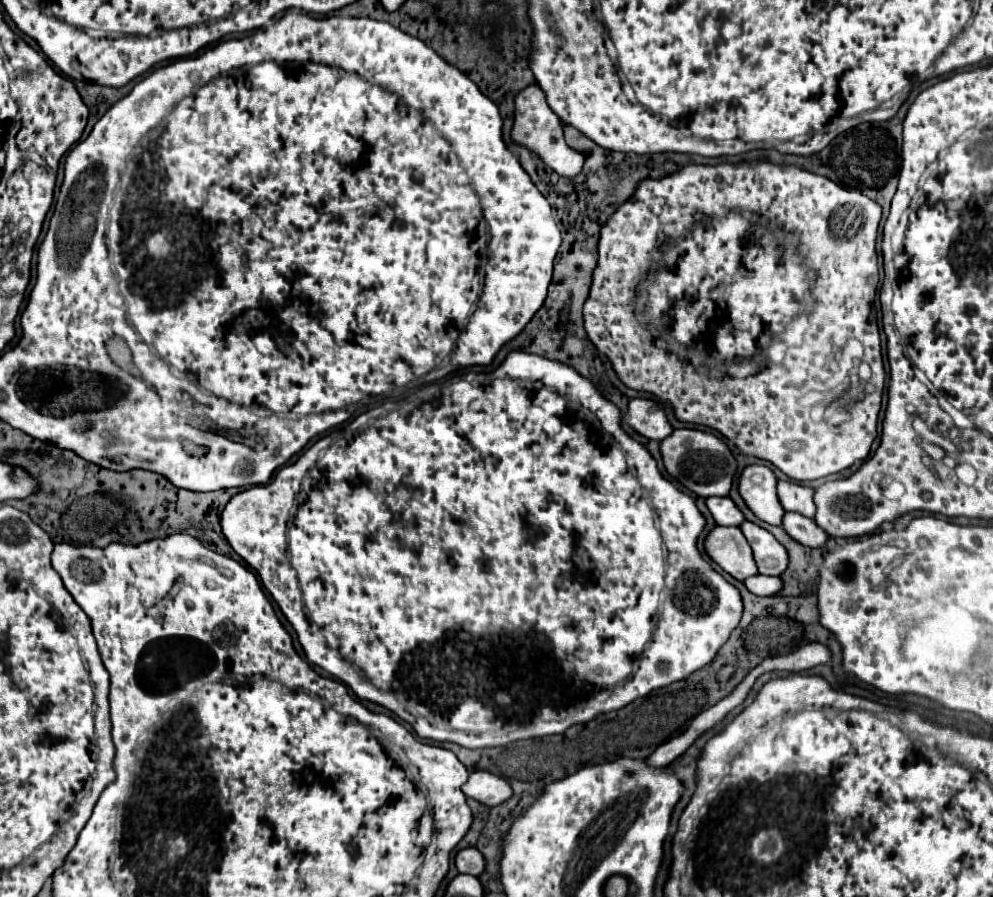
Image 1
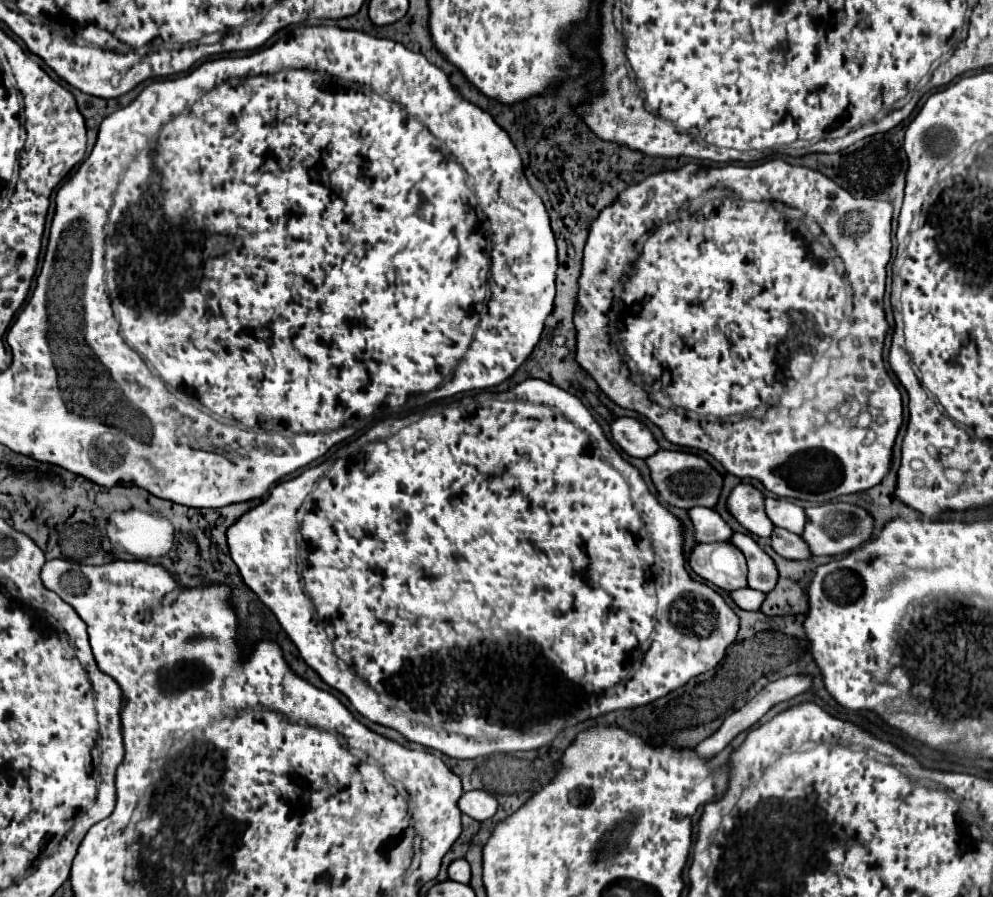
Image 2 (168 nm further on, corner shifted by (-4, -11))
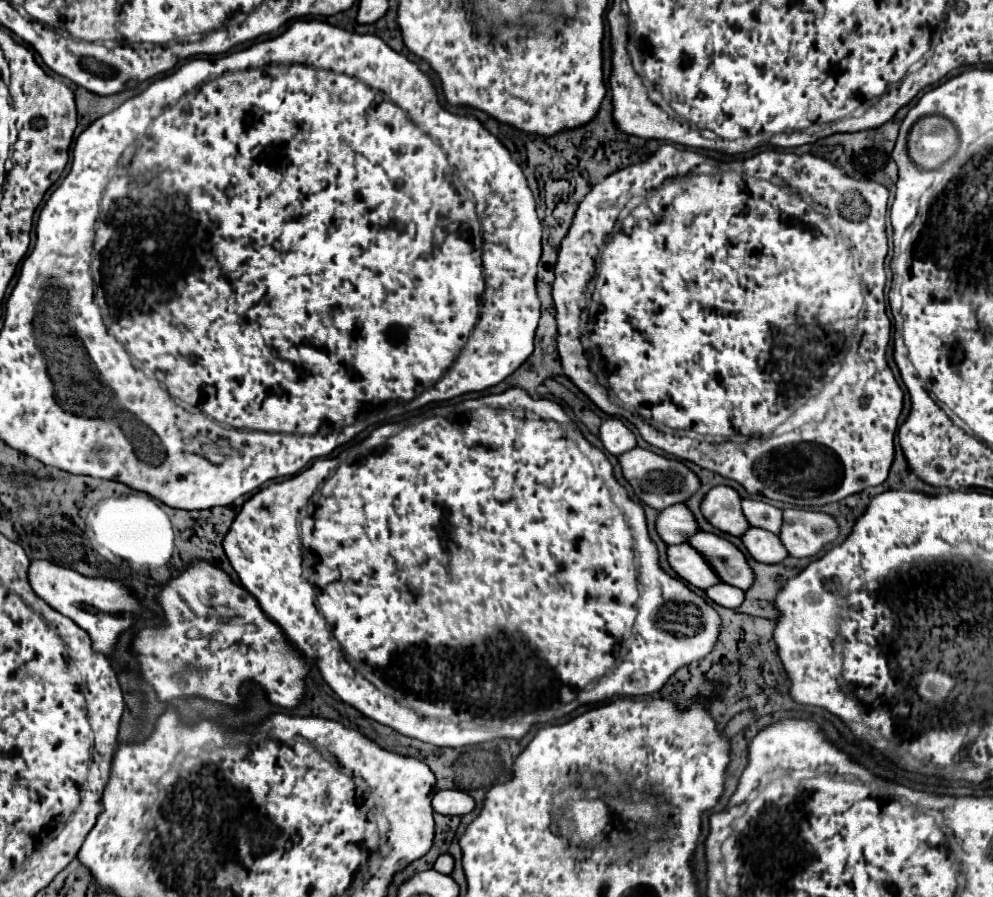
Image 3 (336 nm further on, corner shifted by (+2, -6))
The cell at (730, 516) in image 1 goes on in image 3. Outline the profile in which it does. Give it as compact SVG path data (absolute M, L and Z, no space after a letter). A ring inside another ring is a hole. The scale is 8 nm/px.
M674 504L658 514L656 532L664 540L664 544L672 546L686 542L688 536L698 532L698 526L692 512L684 504Z

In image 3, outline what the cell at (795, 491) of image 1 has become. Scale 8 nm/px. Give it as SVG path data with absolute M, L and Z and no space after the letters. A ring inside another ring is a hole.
M746 498L746 500L742 500L742 512L744 512L750 526L764 528L772 534L780 532L780 520L782 520L780 508L774 508L772 504L762 502L762 500Z

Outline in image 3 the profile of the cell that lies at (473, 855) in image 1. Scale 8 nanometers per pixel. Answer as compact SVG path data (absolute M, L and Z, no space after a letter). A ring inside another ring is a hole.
M442 854L438 856L438 860L434 862L434 870L442 872L442 874L450 874L454 868L454 858L450 854Z

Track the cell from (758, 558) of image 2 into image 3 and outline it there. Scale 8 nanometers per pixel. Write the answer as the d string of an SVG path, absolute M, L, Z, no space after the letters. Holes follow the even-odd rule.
M696 532L688 538L688 542L698 554L704 556L704 560L708 560L720 582L748 590L748 584L752 584L752 568L734 544L710 532Z

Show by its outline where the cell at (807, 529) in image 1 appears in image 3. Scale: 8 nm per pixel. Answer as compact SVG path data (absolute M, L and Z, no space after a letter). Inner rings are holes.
M748 528L742 534L742 544L746 552L756 560L764 564L778 564L786 558L784 546L780 546L780 540L772 532L764 532L762 528Z

